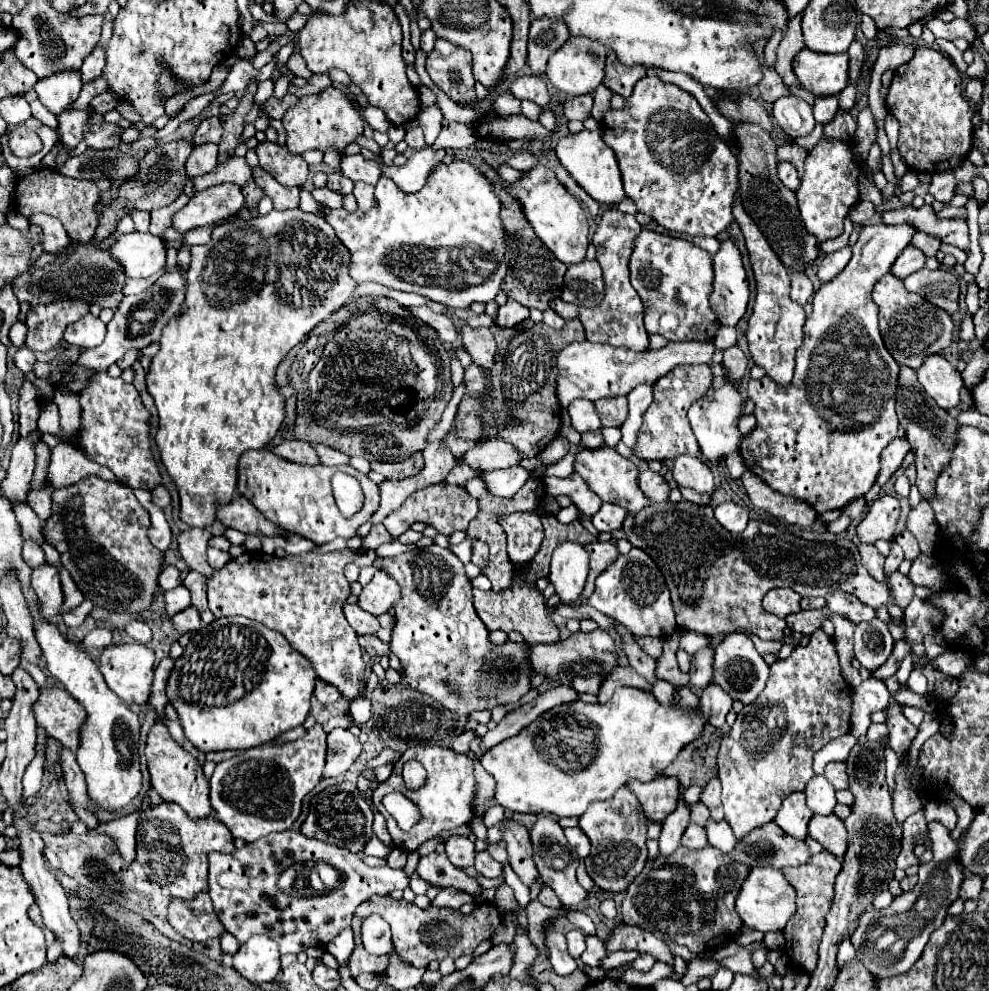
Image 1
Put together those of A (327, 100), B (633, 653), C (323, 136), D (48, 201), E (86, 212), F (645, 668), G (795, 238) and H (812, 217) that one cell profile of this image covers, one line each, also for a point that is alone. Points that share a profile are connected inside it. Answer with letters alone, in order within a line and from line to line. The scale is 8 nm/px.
A C
B F
D E
G
H

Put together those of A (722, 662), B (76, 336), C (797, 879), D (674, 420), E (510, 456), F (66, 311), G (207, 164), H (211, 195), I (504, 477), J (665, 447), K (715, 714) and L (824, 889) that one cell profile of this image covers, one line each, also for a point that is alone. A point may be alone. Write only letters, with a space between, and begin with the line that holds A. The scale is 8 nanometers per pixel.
A
B
C L
D J
E
F
G
H
I
K

